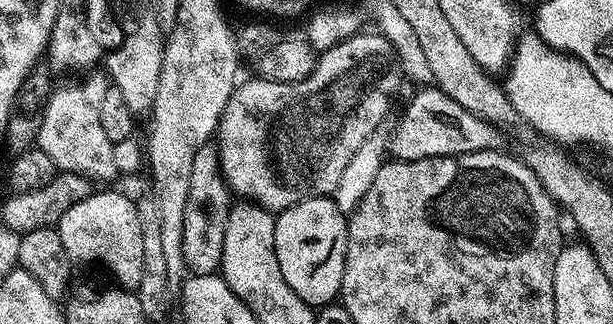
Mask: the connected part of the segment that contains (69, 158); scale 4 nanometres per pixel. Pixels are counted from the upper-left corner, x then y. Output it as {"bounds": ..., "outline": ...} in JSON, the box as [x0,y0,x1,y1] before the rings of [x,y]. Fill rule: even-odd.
{"bounds":[36,75,117,183],"outline":[[[104,75],[87,77],[83,78],[85,81],[81,85],[70,85],[62,90],[59,88],[48,98],[36,145],[46,151],[50,159],[54,159],[57,170],[74,172],[96,183],[117,180],[116,146],[110,139],[106,139],[101,122],[102,98],[106,96],[110,82]]]}

